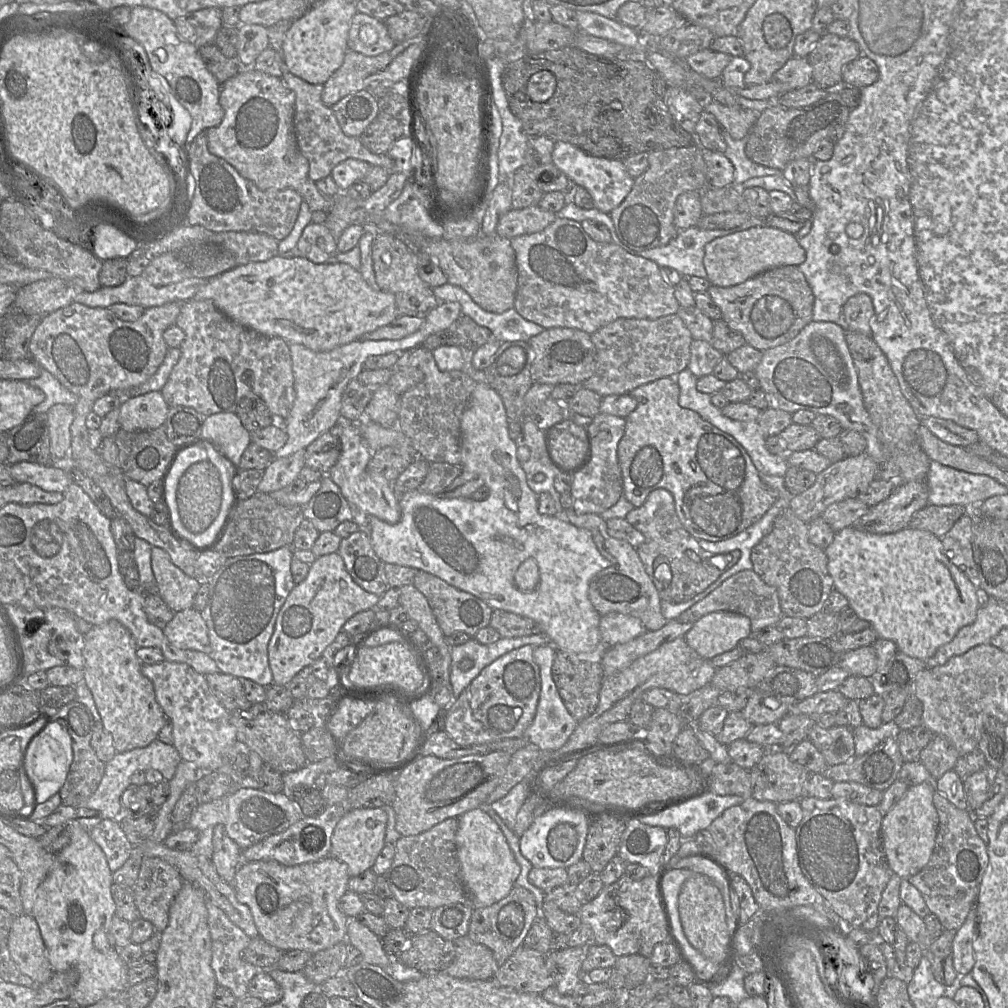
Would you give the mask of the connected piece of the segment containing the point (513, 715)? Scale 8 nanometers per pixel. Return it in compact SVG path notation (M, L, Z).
M524 645L500 656L469 685L473 716L493 735L501 738L522 737L535 718L541 693L541 677L533 656L534 648L532 645Z

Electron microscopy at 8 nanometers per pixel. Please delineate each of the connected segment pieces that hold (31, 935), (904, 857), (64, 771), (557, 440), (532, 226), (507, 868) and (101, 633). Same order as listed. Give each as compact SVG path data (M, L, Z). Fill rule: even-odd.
M32 915L14 917L7 946L19 971L29 976L36 986L46 983L54 971L46 955L38 924Z
M936 781L909 786L902 798L883 817L882 846L889 868L902 879L917 874L929 862L938 828L938 814L933 804Z
M62 726L58 727L61 737L42 730L24 753L24 766L36 788L38 804L60 792L73 761L71 737Z
M554 426L545 433L550 458L562 471L573 473L587 464L590 457L589 443Z
M539 205L523 209L512 208L499 220L496 233L504 238L540 232L552 224L557 215L543 210Z
M476 808L458 817L455 843L462 880L473 909L491 906L506 897L520 874L520 866L503 832L489 814Z
M115 619L94 625L84 634L83 685L105 731L111 734L117 753L148 746L158 738L166 722L166 715L156 700L153 683L141 671L143 665L138 659L137 650L130 631Z

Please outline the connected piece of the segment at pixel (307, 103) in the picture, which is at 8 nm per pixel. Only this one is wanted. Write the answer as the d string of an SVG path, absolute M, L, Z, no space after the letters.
M289 71L284 72L281 79L296 96L293 116L296 143L309 163L309 176L314 182L330 175L336 165L348 158L362 160L388 171L393 168L394 162L387 153L372 153L362 145L359 138L348 136L342 131L332 107L326 106L322 101L321 95L324 89L322 84L310 84Z

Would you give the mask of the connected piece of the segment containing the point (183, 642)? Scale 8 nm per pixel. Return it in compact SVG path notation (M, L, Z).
M194 608L176 612L163 631L178 648L211 653L207 625L201 612Z

